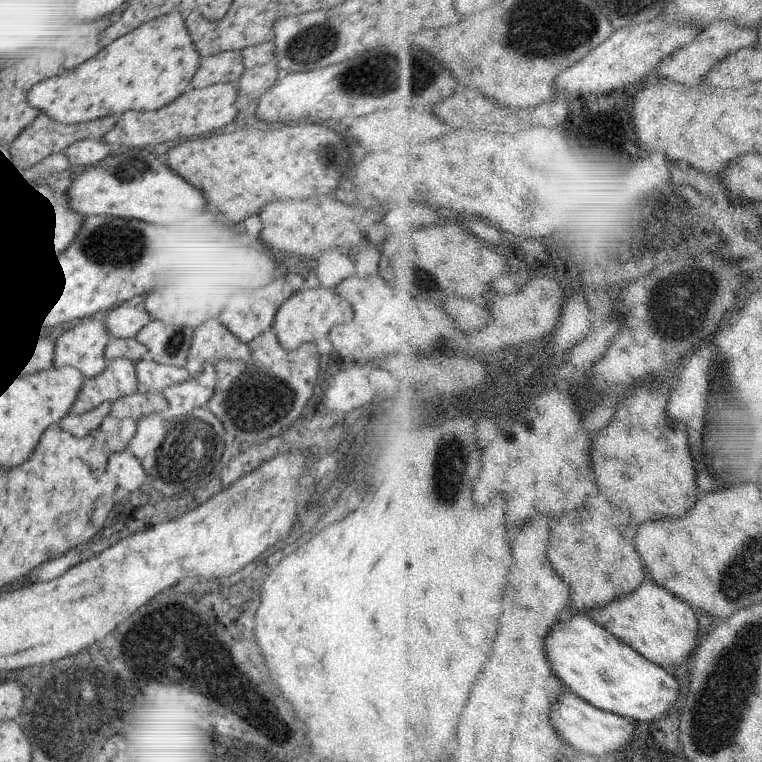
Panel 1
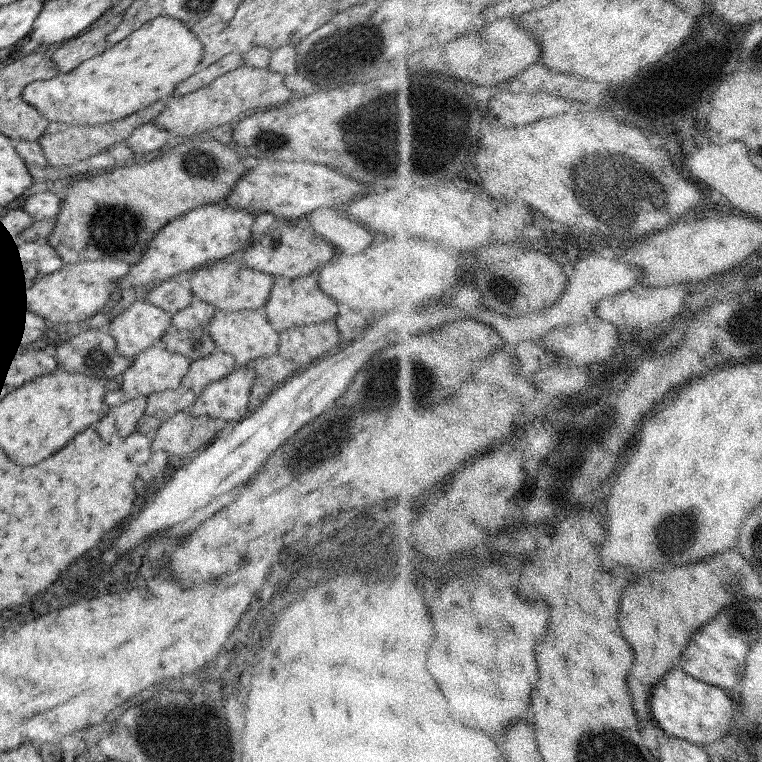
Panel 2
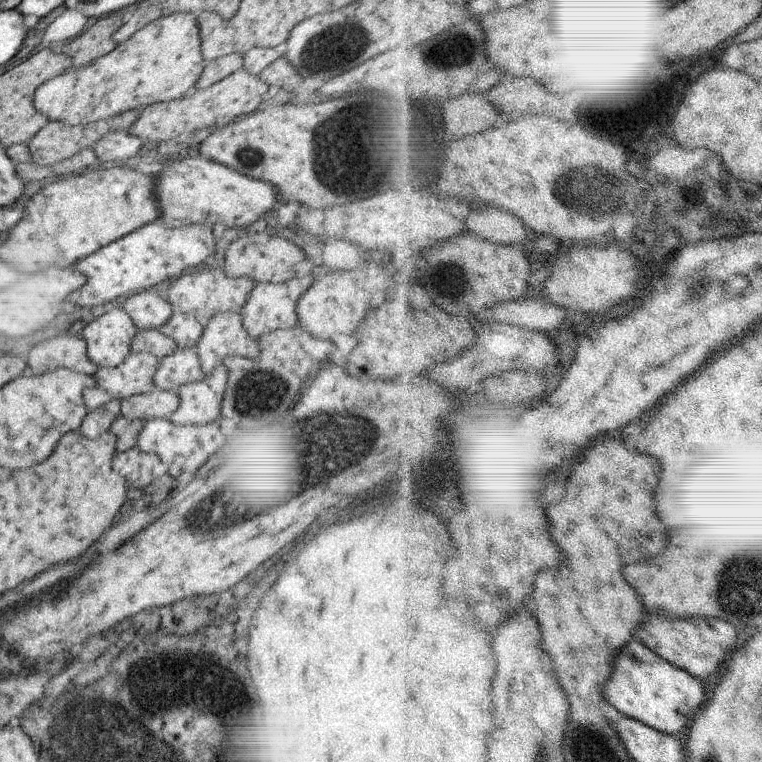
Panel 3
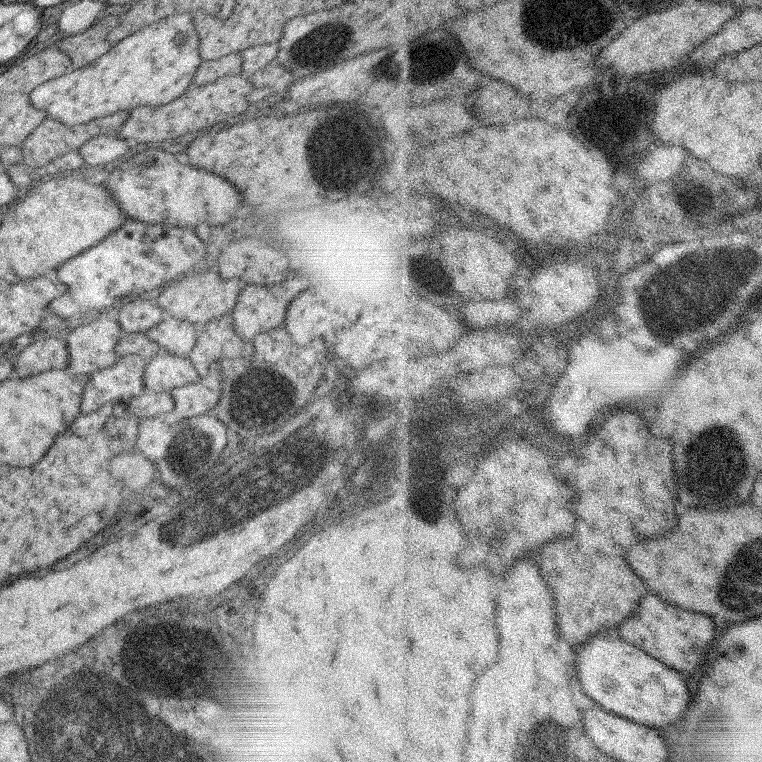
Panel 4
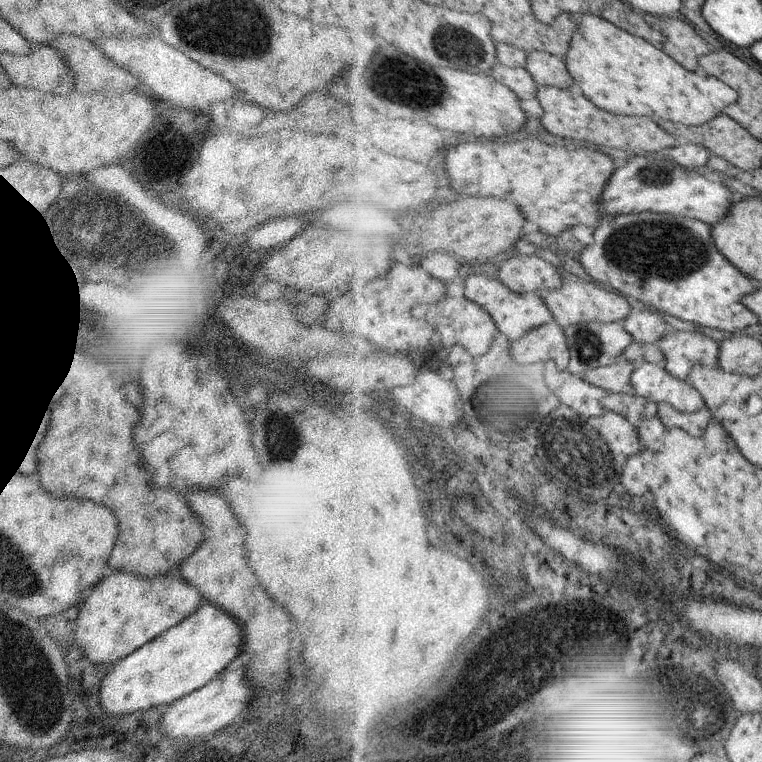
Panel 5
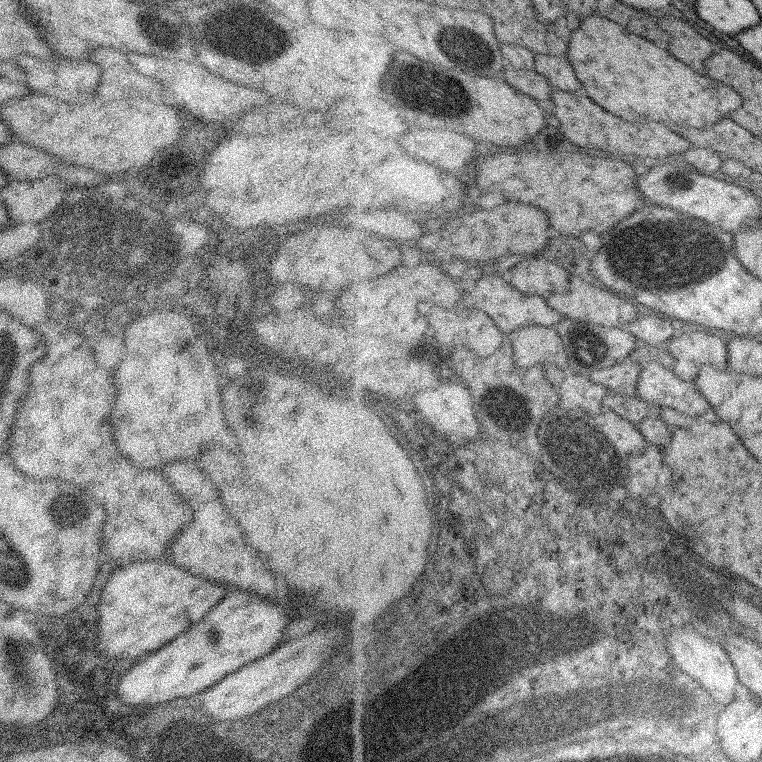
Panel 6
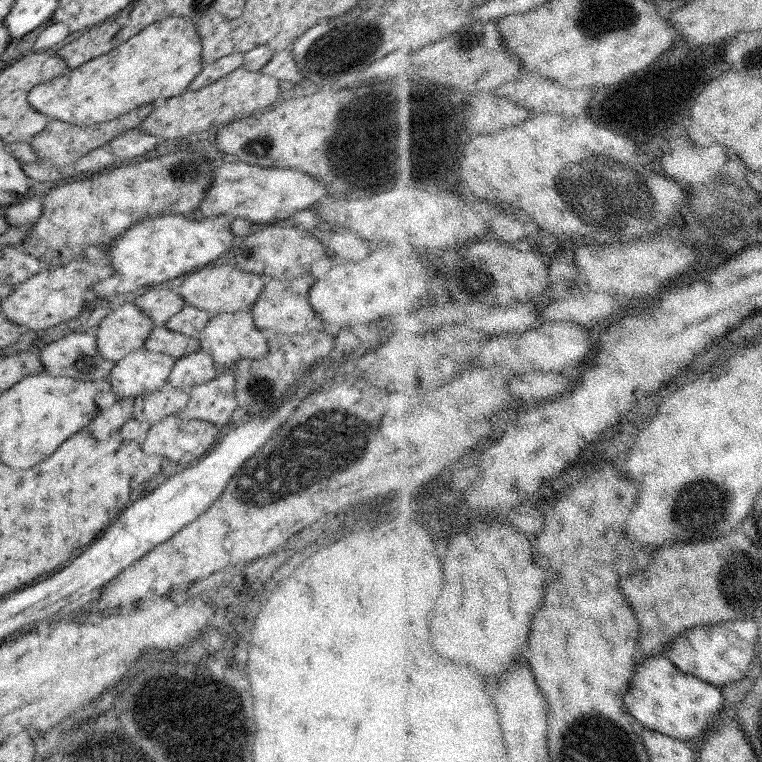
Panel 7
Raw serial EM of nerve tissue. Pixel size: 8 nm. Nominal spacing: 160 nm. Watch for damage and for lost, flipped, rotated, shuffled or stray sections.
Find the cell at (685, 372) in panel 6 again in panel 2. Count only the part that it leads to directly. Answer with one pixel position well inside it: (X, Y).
(142, 324)

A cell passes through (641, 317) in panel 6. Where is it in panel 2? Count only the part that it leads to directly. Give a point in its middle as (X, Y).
(172, 298)

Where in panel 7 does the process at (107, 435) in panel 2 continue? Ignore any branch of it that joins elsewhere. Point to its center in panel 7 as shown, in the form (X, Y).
(111, 419)

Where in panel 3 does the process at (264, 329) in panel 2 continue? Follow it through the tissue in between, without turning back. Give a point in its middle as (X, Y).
(223, 337)

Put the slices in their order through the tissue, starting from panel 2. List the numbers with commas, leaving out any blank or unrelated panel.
2, 7, 3, 4, 1, 5, 6

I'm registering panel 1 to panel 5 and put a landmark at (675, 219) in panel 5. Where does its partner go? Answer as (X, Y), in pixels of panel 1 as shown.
(86, 219)

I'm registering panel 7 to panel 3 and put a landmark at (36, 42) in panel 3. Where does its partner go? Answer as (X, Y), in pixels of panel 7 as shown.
(36, 42)

